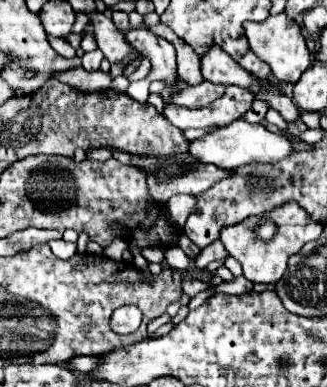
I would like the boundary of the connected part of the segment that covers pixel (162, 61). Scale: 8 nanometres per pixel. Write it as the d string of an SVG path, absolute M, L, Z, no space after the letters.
M131 27L123 35L131 47L139 49L139 53L151 61L151 71L147 77L151 81L157 81L157 79L169 81L169 85L175 87L177 83L175 47L167 39L151 33L147 27L137 27L137 29Z

